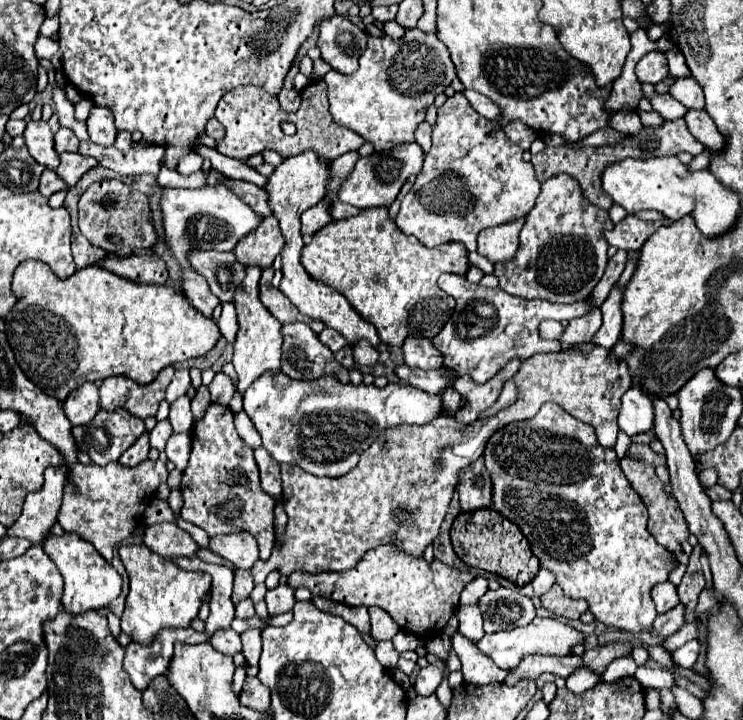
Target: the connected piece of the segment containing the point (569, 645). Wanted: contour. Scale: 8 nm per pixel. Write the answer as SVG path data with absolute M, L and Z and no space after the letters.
M535 617L525 627L515 627L511 631L483 635L483 639L477 643L477 647L483 653L487 653L499 667L511 669L511 667L519 665L519 659L523 655L571 655L573 647L583 645L583 643L585 643L585 635L579 633L577 629L555 621L553 617Z

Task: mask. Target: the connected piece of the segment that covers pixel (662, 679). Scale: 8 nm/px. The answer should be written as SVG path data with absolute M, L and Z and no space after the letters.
M639 667L635 679L637 679L641 685L653 687L653 689L659 689L659 687L671 689L671 683L675 683L671 673L667 673L665 669L651 669L651 667Z

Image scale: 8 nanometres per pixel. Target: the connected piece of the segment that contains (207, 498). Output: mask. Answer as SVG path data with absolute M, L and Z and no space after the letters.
M209 405L205 417L195 425L193 451L187 469L183 471L181 491L185 505L181 517L211 535L221 533L251 533L261 551L261 561L267 561L275 545L275 505L277 501L263 491L259 481L259 469L253 459L253 449L237 435L233 425L233 413L229 407Z

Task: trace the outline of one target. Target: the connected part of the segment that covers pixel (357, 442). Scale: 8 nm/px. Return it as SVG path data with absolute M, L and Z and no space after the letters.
M263 375L263 379L257 379L251 383L243 393L243 411L253 421L255 429L263 437L263 447L271 453L271 457L279 463L295 463L301 469L309 471L311 475L319 477L339 477L351 471L359 455L375 441L377 433L395 427L401 423L417 423L427 425L437 415L443 413L443 397L427 395L425 391L419 391L415 387L389 383L383 389L377 389L375 385L341 385L333 377L323 377L319 381L295 381L287 375Z

